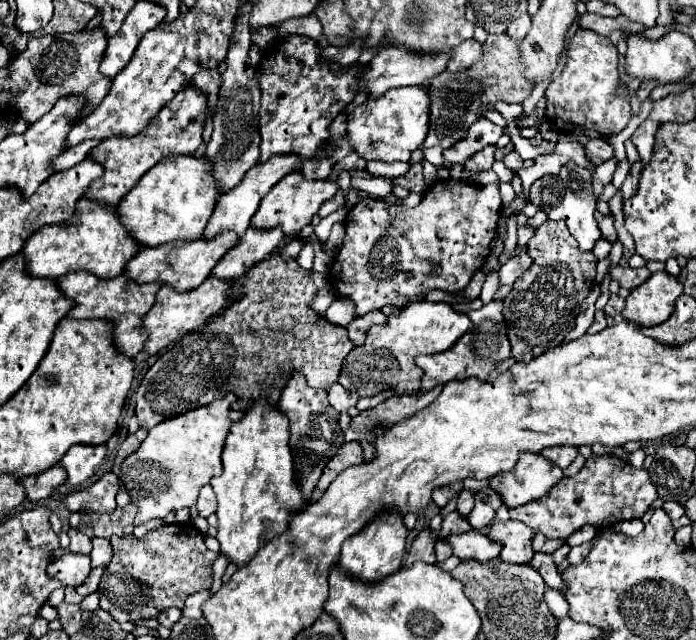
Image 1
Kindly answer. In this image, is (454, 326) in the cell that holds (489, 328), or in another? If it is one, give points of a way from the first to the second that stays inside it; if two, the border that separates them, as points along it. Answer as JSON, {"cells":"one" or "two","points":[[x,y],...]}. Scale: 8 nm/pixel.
{"cells":"two","points":[[418,370],[414,361],[418,355],[438,354],[453,348],[457,340],[461,339],[461,336],[464,336],[474,326],[475,321]]}

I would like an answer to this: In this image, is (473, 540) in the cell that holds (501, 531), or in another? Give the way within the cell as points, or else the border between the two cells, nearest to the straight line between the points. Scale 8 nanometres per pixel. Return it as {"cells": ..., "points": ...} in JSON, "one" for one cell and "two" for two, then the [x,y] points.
{"cells":"two","points":[[484,531],[484,533],[486,533],[486,535],[491,540],[501,542],[502,550],[499,554],[499,557]]}

